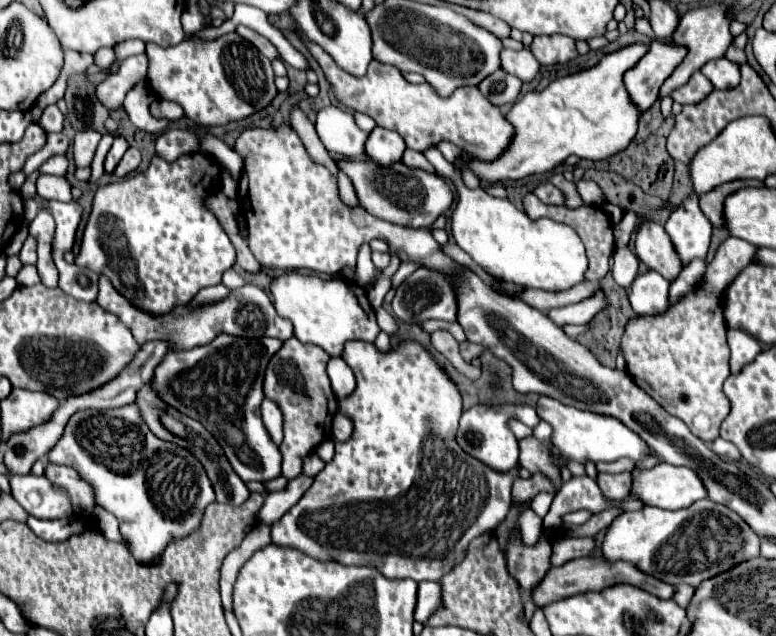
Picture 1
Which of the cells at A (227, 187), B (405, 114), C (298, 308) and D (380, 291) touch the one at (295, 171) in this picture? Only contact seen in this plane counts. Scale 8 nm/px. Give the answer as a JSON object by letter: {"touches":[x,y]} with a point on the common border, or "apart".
{"A":{"touches":[237,189]},"B":"apart","C":{"touches":[324,275]},"D":{"touches":[397,255]}}

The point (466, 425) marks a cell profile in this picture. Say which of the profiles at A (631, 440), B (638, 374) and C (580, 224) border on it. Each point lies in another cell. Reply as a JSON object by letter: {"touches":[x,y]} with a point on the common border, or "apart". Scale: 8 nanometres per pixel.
{"A":{"touches":[538,415]},"B":"apart","C":"apart"}

